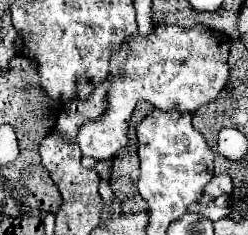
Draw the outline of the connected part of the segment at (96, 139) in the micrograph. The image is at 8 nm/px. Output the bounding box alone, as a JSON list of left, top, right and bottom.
[78,25,232,161]

